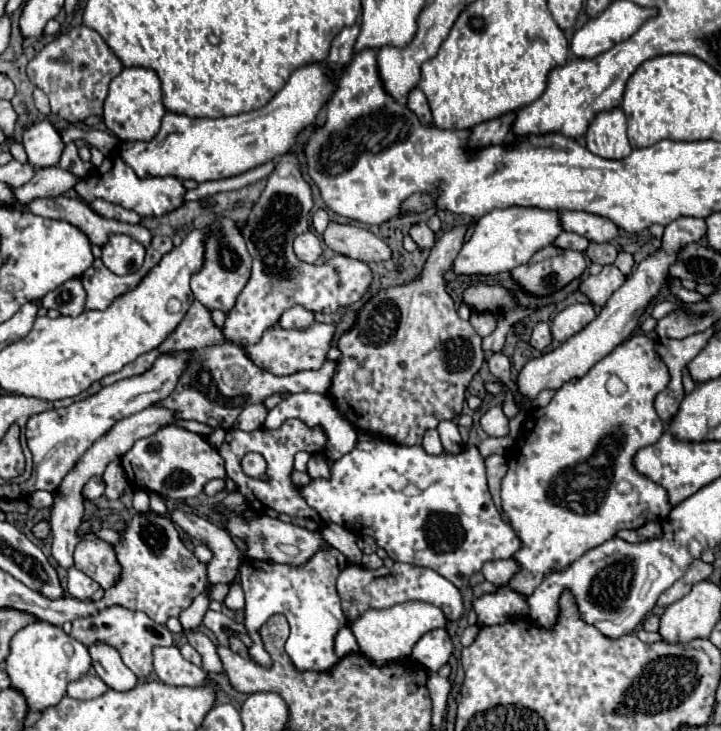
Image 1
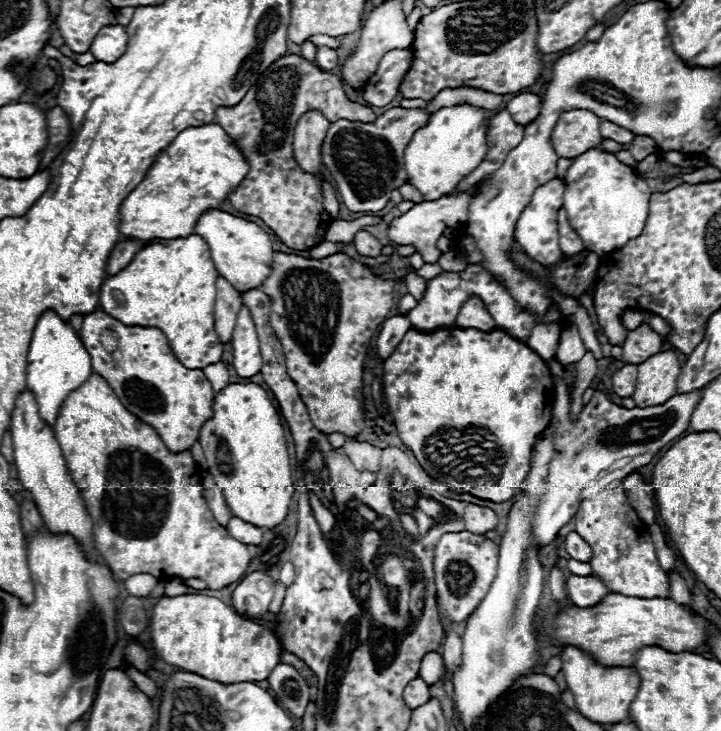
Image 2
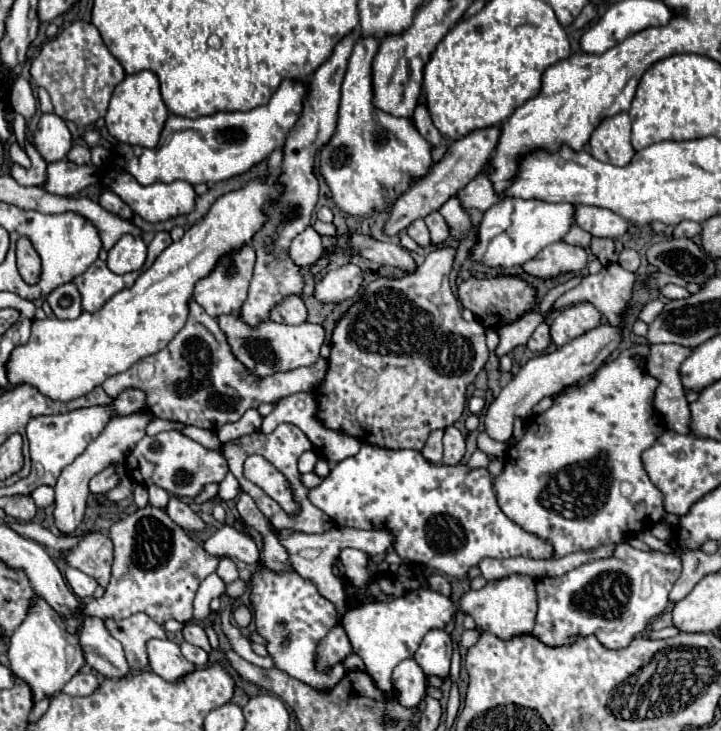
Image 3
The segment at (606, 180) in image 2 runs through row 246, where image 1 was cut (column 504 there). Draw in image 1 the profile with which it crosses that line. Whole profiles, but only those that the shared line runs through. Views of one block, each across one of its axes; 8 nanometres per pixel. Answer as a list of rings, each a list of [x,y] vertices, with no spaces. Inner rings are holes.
[[[500,586],[496,594],[484,594],[474,600],[474,610],[478,614],[478,626],[504,624],[506,618],[528,616],[526,598],[508,586]]]

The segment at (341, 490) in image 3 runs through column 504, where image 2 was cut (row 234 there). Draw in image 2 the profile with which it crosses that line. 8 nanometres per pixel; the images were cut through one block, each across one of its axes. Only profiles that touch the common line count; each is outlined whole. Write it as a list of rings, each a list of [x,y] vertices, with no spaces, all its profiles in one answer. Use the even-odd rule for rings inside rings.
[[[552,178],[542,188],[534,190],[530,204],[524,208],[516,222],[516,244],[536,262],[540,264],[554,264],[562,258],[562,250],[558,248],[558,210],[562,208],[562,194],[564,184],[560,178]]]

